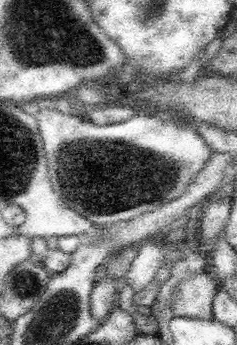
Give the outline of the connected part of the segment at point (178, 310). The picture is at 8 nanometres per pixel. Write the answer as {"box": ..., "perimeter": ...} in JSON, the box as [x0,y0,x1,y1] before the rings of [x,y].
{"box":[168,269,219,319],"perimeter":[[[210,269],[192,273],[188,271],[169,297],[168,305],[175,316],[210,319],[213,316],[213,298],[219,288],[219,280],[211,273]]]}

